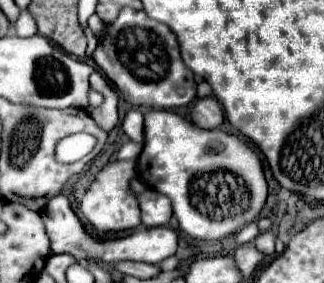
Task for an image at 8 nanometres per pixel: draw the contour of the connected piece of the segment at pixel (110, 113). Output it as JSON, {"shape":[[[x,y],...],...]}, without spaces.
{"shape":[[[91,77],[91,87],[95,91],[99,91],[105,101],[101,107],[89,107],[87,113],[101,125],[105,127],[105,131],[111,131],[117,125],[117,93],[113,91],[113,87],[109,83],[105,83],[103,77]]]}

